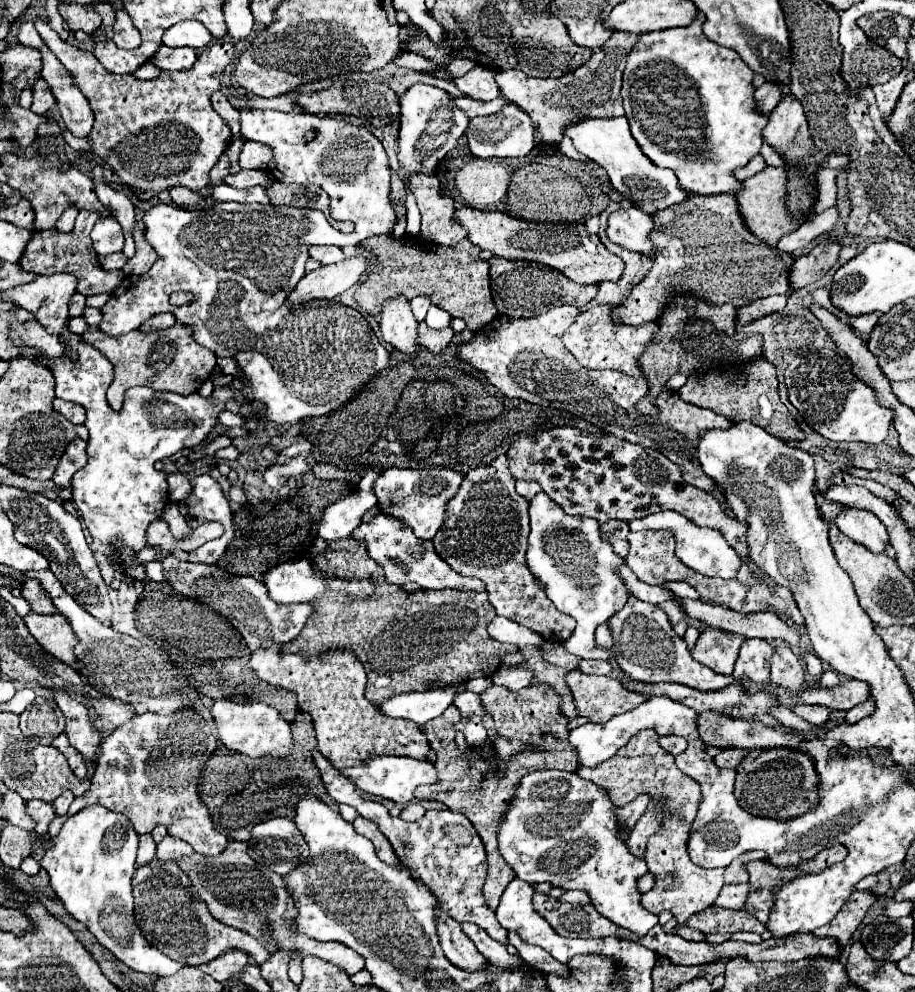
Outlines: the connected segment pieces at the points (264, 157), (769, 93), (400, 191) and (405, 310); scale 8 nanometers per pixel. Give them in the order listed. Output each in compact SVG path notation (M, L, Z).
M246 140L240 152L240 168L242 170L266 170L272 162L272 148L264 142Z
M766 82L760 88L756 88L754 96L762 112L772 112L776 104L782 100L782 86L778 82Z
M392 174L392 202L398 218L406 218L406 186L404 180L400 180L398 174Z
M394 296L382 304L380 330L382 338L394 348L412 354L418 348L416 342L416 318L412 316L410 302L404 296Z

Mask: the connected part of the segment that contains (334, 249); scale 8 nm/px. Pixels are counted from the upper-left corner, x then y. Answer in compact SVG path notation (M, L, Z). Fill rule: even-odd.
M312 246L310 248L310 258L318 260L320 264L332 264L344 258L342 250L338 246Z

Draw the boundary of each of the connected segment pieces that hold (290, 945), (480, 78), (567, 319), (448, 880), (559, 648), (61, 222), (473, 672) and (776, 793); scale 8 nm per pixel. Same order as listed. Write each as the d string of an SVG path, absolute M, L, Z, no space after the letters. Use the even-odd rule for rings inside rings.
M166 836L158 844L156 858L164 860L176 860L184 872L188 872L192 886L200 894L200 898L208 904L210 914L218 918L220 922L240 928L242 932L254 936L260 944L266 946L268 952L284 950L290 954L294 960L302 960L306 954L318 956L322 960L334 962L344 972L356 974L364 968L364 958L354 952L352 948L340 944L340 942L318 942L306 934L300 934L294 920L298 916L294 896L288 892L284 878L276 872L270 872L268 868L258 866L250 856L248 856L248 844L230 840L228 848L220 856L200 856L196 854L188 842Z
M474 66L470 72L466 72L464 76L456 78L456 86L470 98L476 100L494 100L496 96L500 96L500 88L494 80L494 72L484 68L484 66Z
M560 306L534 318L512 320L498 316L496 320L492 320L492 324L484 326L480 334L476 334L468 344L460 346L460 358L468 360L474 368L484 372L486 378L508 398L520 398L538 406L566 410L574 416L582 416L584 420L614 434L616 438L660 450L666 458L680 466L682 476L688 484L706 492L720 492L720 486L700 468L696 448L700 442L700 432L730 428L732 422L712 410L684 402L676 392L664 392L658 396L658 418L638 414L636 402L648 394L646 378L632 378L628 374L612 370L586 370L562 344L562 334L572 326L578 312L580 310L574 306Z
M314 750L312 756L320 770L320 776L324 780L328 794L336 802L354 806L358 814L364 816L366 820L376 822L380 832L390 840L398 858L406 862L406 866L414 872L414 876L422 878L422 882L438 896L442 908L454 920L474 922L482 926L492 938L500 942L506 940L504 928L498 924L494 912L488 908L488 904L484 902L484 894L482 894L482 888L486 882L486 850L472 822L464 814L452 812L452 810L428 810L420 820L404 822L402 818L390 816L384 804L358 796L354 790L353 781L348 776L344 776L336 766L332 766L318 750Z
M544 642L542 646L542 652L544 652L544 658L552 664L558 664L566 670L576 670L578 664L582 662L580 656L572 656L562 644L552 644L552 642Z
M68 206L66 212L62 212L62 216L58 218L56 228L58 228L60 232L70 232L70 230L74 228L74 218L76 218L76 216L78 216L76 206Z
M350 536L330 542L330 548L318 554L312 562L316 570L328 576L348 580L370 578L376 584L376 594L360 600L348 594L330 592L314 600L312 604L316 604L316 612L284 650L314 656L326 648L354 648L368 672L366 698L376 706L406 692L464 684L464 680L478 676L492 678L504 656L518 650L512 644L500 644L488 636L486 628L496 612L486 590L418 590L408 594L404 588L388 586L364 544Z
M764 748L764 750L752 750L742 760L740 768L736 770L736 798L740 806L762 818L772 820L794 820L808 810L812 810L820 796L820 780L814 768L814 760L796 748Z

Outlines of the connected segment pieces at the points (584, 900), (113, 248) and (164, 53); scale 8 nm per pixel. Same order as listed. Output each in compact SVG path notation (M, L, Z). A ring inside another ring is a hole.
M570 890L566 892L560 900L564 902L578 902L578 904L588 904L590 902L590 896L584 892L584 890Z
M100 218L92 230L92 242L98 256L108 256L112 252L120 252L124 246L124 234L122 226L116 218Z
M162 46L162 50L158 50L150 62L158 66L160 70L170 70L170 72L188 70L196 62L196 50L188 46L180 46L180 48Z

